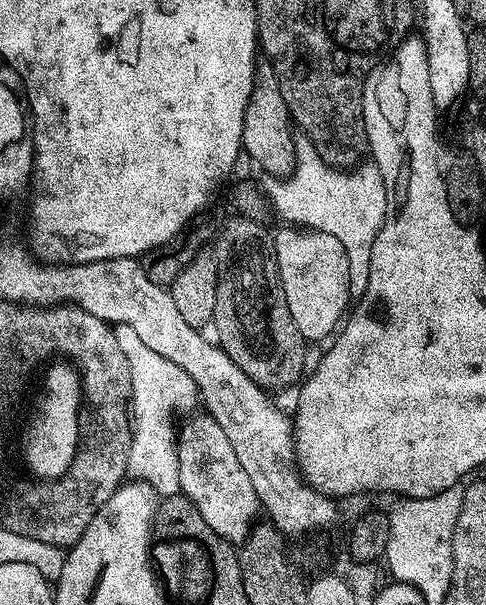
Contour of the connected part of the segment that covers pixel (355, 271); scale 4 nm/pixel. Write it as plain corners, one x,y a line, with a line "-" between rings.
295,139
296,166
291,176
271,183
268,200
290,226
305,226
307,229
332,234
344,246
348,258
348,286
351,297
360,298
368,286
368,270
372,258
372,246
376,234
380,234
386,217
386,191
384,178
372,162
361,165
357,174
347,174
328,167
316,154
309,140

